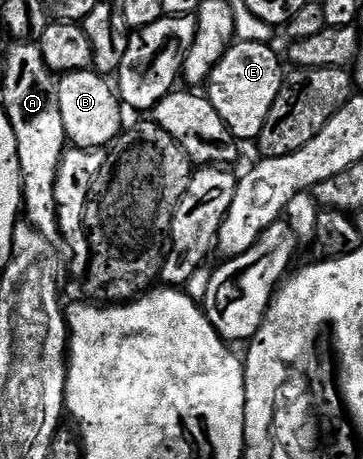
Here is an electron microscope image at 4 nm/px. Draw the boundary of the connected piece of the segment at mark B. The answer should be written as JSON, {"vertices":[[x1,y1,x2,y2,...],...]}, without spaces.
{"vertices":[[94,70,65,72,58,77,59,93,57,102,61,106,61,122,65,122,68,141,77,148,106,149,118,141,124,131,123,112,119,93,106,75]]}

